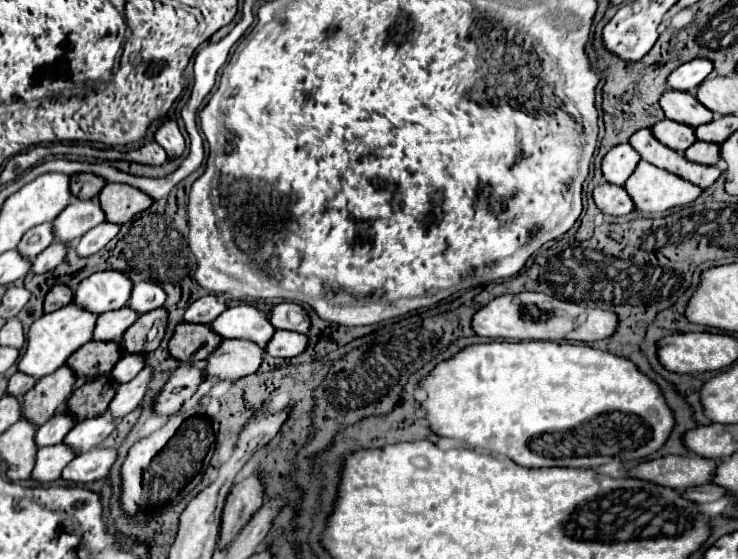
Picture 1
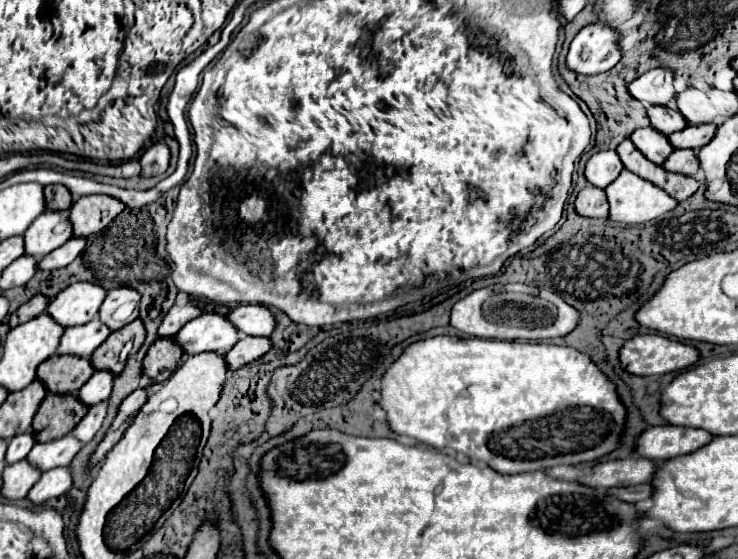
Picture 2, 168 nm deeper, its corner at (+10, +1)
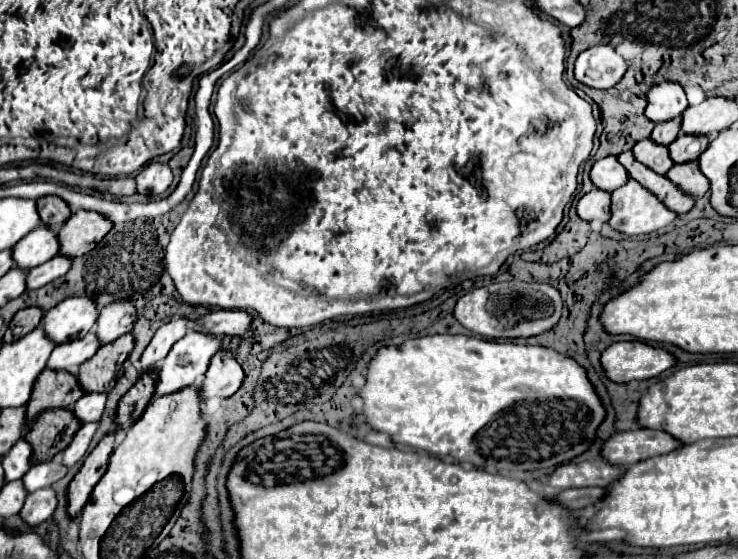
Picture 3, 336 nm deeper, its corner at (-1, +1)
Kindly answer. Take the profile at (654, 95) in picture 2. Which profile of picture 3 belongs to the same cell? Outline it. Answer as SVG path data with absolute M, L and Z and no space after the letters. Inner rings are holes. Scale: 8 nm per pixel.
M668 81L668 83L658 83L648 91L648 105L644 115L648 115L652 123L662 123L678 119L686 107L688 101L684 89L678 83Z

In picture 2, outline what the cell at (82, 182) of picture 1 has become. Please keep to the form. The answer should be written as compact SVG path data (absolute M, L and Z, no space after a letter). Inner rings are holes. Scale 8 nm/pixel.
M47 185L45 187L45 199L47 199L47 209L57 209L57 211L65 211L71 207L73 197L71 191L65 185Z

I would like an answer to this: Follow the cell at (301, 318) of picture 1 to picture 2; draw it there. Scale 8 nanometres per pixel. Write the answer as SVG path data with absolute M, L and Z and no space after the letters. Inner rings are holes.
M241 305L233 309L227 317L243 335L269 337L277 325L275 315L265 305Z

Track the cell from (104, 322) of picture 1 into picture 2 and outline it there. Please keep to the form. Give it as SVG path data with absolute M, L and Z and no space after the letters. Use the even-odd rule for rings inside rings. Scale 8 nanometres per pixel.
M91 319L89 323L81 327L69 327L65 329L65 335L61 337L61 345L57 353L89 357L109 337L109 333L111 333L109 327L105 327L101 319Z

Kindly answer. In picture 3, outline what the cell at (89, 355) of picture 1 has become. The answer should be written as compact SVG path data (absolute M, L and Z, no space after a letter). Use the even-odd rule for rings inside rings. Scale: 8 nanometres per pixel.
M44 369L40 377L34 383L30 401L26 403L26 419L32 425L32 421L46 409L68 409L72 407L80 397L82 389L78 385L78 379L70 375L68 371L50 371Z

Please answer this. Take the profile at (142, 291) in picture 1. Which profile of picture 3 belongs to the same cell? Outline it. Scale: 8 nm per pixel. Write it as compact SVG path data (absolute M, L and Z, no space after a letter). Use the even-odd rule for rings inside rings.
M130 301L110 303L100 311L100 317L94 325L94 333L100 339L100 345L108 345L128 333L136 321L136 309Z

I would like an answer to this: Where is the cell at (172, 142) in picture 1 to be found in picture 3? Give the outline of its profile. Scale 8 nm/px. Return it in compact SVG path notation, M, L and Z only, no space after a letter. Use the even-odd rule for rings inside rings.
M150 163L136 175L136 193L144 195L162 195L172 183L172 171L168 165Z

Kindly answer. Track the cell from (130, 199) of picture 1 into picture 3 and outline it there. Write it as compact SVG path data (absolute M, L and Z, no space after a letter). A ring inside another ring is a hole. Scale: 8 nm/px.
M94 211L74 213L58 231L60 251L58 255L70 255L68 259L86 255L96 247L96 243L110 231L112 223Z

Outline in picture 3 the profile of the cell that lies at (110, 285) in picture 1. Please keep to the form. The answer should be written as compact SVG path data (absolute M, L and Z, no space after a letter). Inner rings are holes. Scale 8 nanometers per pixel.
M70 297L42 317L42 329L54 345L82 339L96 323L96 305L86 297Z

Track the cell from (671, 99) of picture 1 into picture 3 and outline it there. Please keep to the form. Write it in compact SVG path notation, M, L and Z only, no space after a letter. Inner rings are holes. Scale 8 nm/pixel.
M666 121L666 123L658 123L654 129L652 129L652 135L650 139L658 145L664 145L668 147L676 137L678 137L678 131L680 131L680 125L676 121Z

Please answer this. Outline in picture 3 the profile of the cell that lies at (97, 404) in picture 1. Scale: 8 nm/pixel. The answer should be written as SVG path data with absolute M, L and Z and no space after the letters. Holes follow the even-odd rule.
M54 409L44 411L32 423L30 433L24 439L32 445L32 461L42 463L58 455L80 429L80 421L74 419L72 411L68 409Z

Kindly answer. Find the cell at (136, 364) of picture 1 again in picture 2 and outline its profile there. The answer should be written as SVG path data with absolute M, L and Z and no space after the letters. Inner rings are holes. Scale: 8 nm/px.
M95 371L93 377L77 393L81 403L91 407L91 405L107 399L111 395L113 381L115 381L115 375L111 371Z

